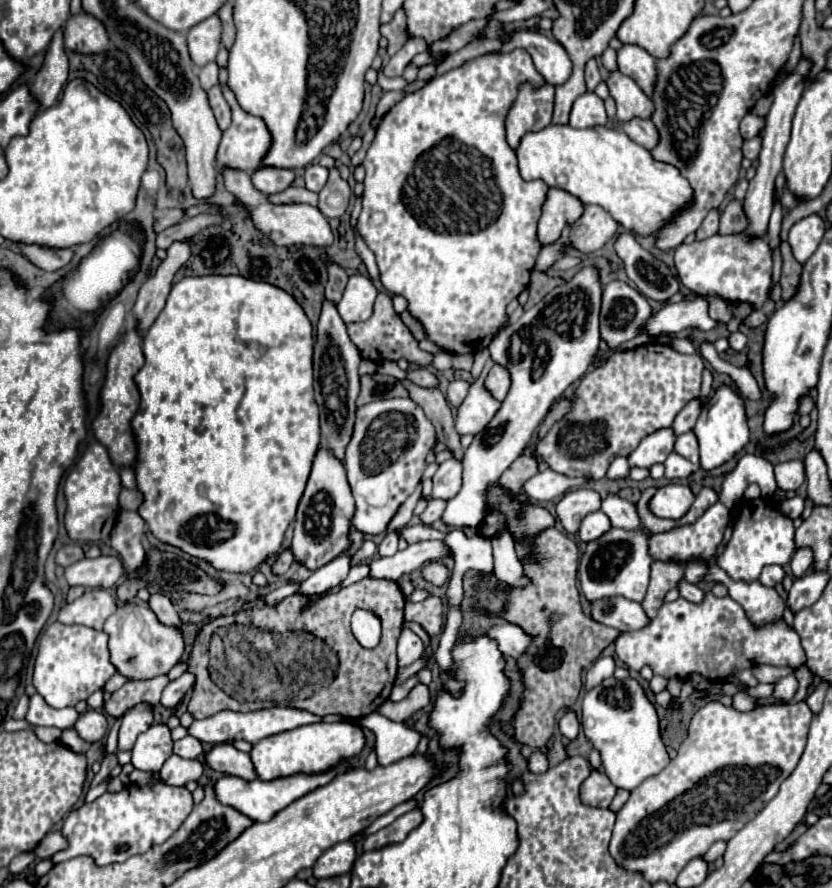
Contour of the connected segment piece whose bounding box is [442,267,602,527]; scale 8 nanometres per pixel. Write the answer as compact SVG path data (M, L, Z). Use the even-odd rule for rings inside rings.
M584 267L568 283L556 287L540 303L528 309L516 323L502 329L488 345L492 361L510 371L512 387L502 401L500 411L482 433L474 435L474 441L464 451L462 489L448 501L448 507L442 515L444 525L476 527L482 521L490 487L514 463L514 459L522 455L552 401L586 373L600 343L600 299L602 287L598 283L598 271ZM540 345L546 345L546 349L540 349Z

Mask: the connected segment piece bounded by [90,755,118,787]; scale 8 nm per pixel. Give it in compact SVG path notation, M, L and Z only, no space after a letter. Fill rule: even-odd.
M108 755L108 757L104 757L102 759L102 769L94 775L94 779L92 779L92 783L90 783L90 787L96 787L98 783L102 783L108 775L110 775L110 771L114 769L118 765L118 761L116 761L116 755Z

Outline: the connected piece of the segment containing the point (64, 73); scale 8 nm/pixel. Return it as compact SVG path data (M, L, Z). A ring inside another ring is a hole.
M58 29L46 51L44 63L32 83L34 95L42 101L42 111L54 105L68 83L68 55L64 51L64 29Z

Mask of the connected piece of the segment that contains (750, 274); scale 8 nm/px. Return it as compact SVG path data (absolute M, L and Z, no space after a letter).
M716 233L690 245L682 243L674 251L674 265L680 283L694 295L710 295L728 303L750 303L752 309L760 309L770 297L772 249L762 237L748 237L746 233Z

